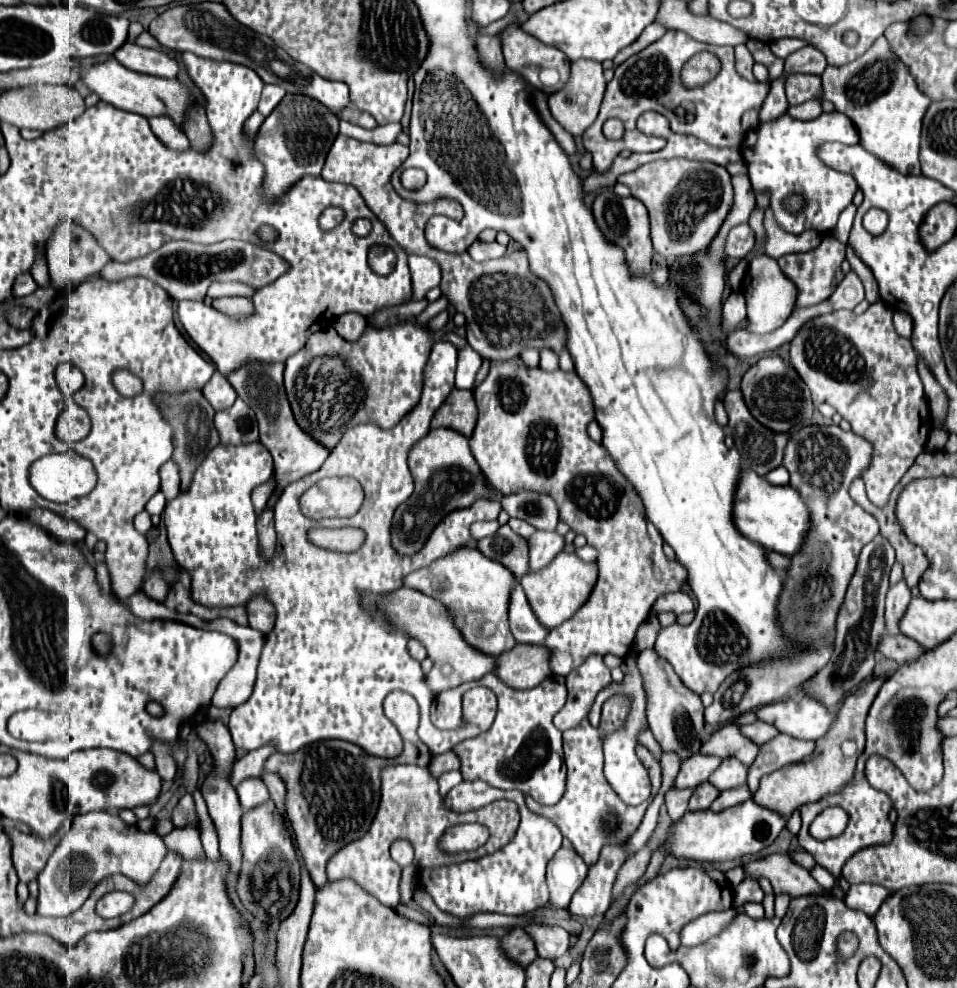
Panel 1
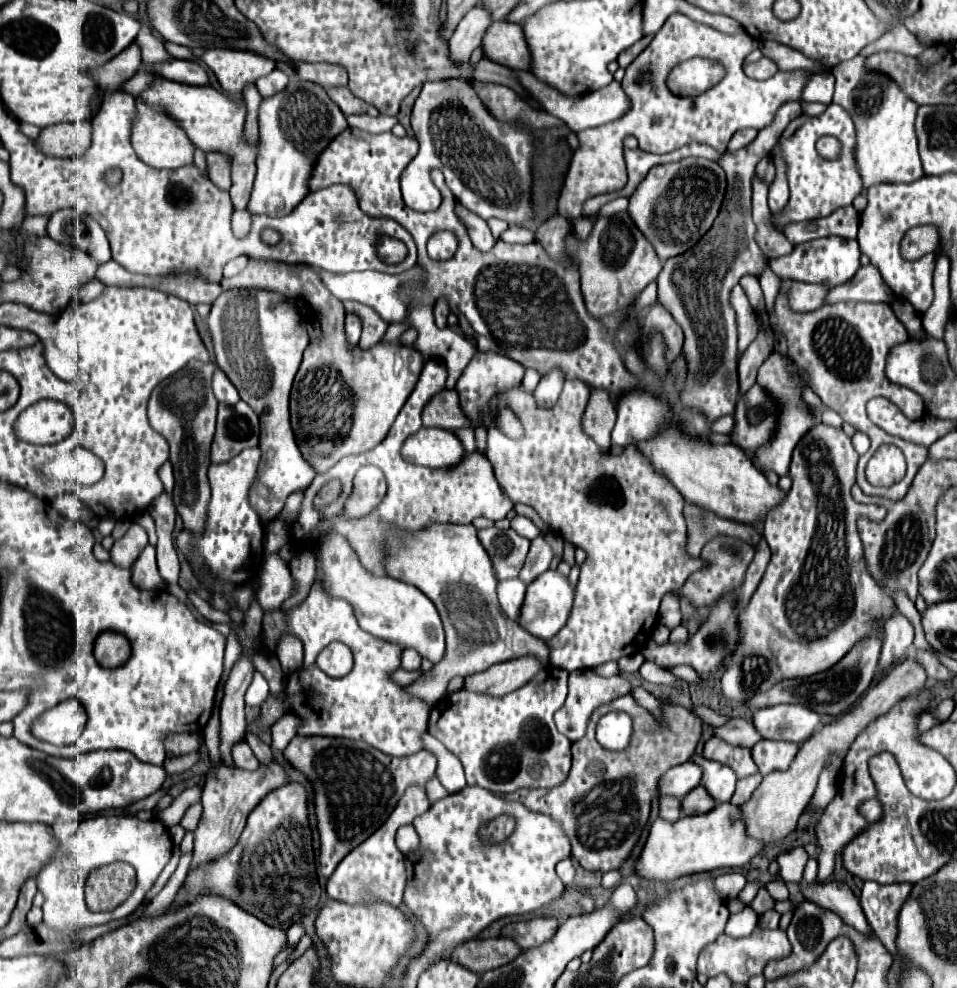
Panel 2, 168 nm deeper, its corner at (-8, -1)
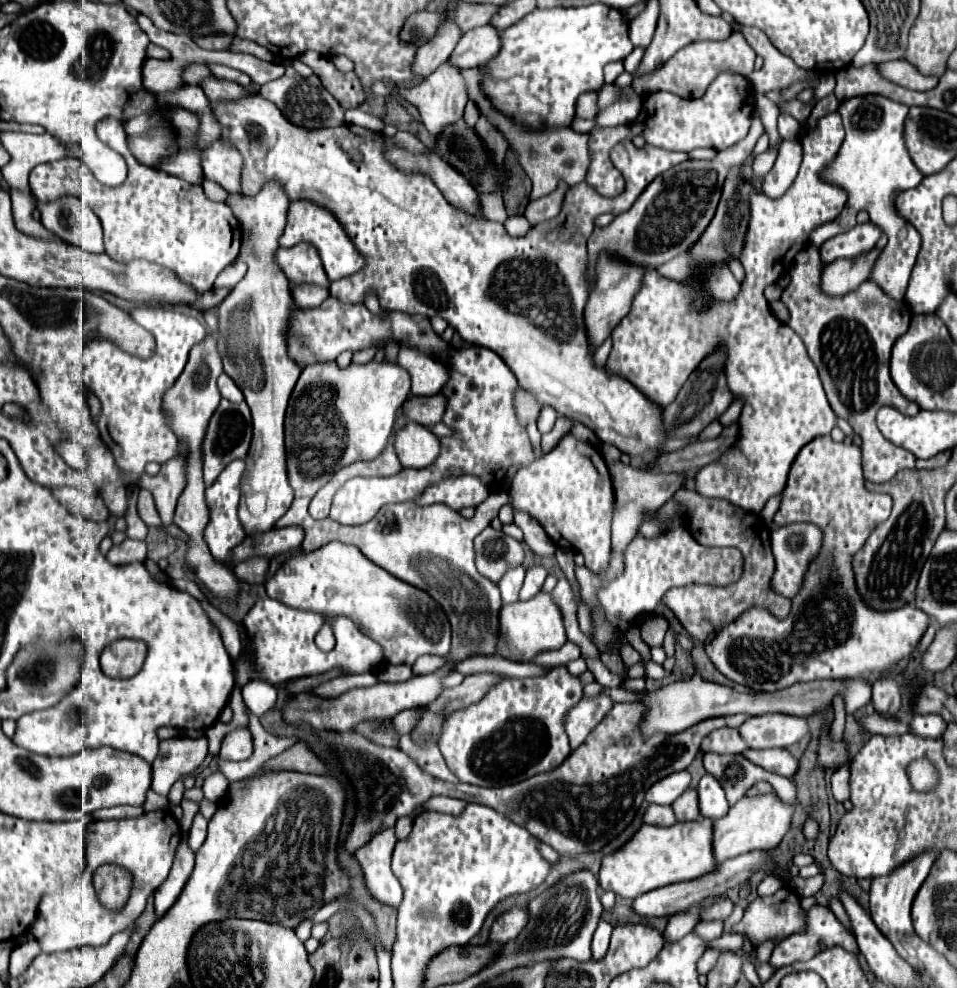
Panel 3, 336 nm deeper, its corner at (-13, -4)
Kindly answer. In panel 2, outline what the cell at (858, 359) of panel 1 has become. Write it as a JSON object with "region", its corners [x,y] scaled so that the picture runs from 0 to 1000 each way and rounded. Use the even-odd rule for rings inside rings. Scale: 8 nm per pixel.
{"region":[[[813,298],[811,302],[811,316],[809,322],[805,322],[807,330],[811,330],[823,344],[823,360],[842,377],[846,379],[846,391],[848,395],[857,401],[859,409],[869,413],[880,421],[880,425],[888,427],[894,435],[901,435],[909,441],[911,451],[909,455],[899,462],[897,468],[897,492],[903,496],[903,500],[911,502],[924,502],[932,506],[945,504],[949,498],[949,492],[953,490],[955,480],[959,478],[961,470],[970,464],[970,453],[968,451],[957,451],[955,447],[945,447],[938,441],[930,441],[922,433],[909,427],[905,419],[905,409],[909,403],[922,401],[936,409],[947,423],[963,423],[968,417],[966,405],[961,399],[957,399],[951,393],[945,393],[940,389],[934,389],[928,385],[924,370],[926,370],[926,360],[932,350],[949,346],[949,336],[947,332],[938,326],[934,320],[932,312],[928,308],[907,308],[907,306],[878,306],[878,308],[861,308],[859,312],[851,316],[828,316],[823,314],[823,306],[819,304],[819,298]],[[922,449],[936,449],[945,462],[947,462],[947,482],[932,490],[930,494],[909,494],[907,486],[903,486],[903,474],[911,460],[915,457],[917,451]]]}

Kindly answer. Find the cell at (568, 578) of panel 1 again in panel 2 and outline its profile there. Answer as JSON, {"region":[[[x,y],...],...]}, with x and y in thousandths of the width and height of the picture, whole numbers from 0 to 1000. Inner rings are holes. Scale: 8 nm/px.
{"region":[[[571,577],[550,597],[550,607],[543,621],[543,634],[566,648],[577,646],[591,632],[596,615],[600,611],[600,603],[602,603],[602,595],[596,591],[594,583],[585,581],[583,577]]]}

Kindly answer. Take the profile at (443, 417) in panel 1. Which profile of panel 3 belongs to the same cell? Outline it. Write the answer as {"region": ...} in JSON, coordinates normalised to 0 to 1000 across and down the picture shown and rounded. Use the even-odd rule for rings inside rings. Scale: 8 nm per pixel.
{"region":[[[429,400],[421,412],[419,418],[425,426],[434,426],[444,432],[452,432],[461,426],[465,418],[465,402],[463,400],[448,400],[448,402],[434,402]]]}

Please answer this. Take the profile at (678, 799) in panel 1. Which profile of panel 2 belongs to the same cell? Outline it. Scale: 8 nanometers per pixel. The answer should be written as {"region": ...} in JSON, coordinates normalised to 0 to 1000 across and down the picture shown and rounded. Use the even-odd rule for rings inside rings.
{"region":[[[690,808],[690,828],[706,832],[713,826],[713,810],[711,808]]]}

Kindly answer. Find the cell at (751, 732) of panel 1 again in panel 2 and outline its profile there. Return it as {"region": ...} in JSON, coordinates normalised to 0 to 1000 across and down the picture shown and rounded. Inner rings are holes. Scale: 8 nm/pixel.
{"region":[[[767,727],[759,735],[748,737],[748,745],[752,745],[754,749],[759,749],[767,755],[780,755],[780,757],[786,757],[790,751],[796,749],[796,745],[788,737],[788,733],[777,727]]]}

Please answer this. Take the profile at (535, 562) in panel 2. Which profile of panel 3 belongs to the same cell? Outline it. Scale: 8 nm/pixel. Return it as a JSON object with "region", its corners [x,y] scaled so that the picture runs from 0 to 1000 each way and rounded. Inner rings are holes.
{"region":[[[555,574],[549,582],[549,590],[544,594],[544,600],[542,600],[542,606],[549,608],[549,606],[555,606],[557,602],[563,600],[567,588],[572,584],[572,576],[569,574]]]}

